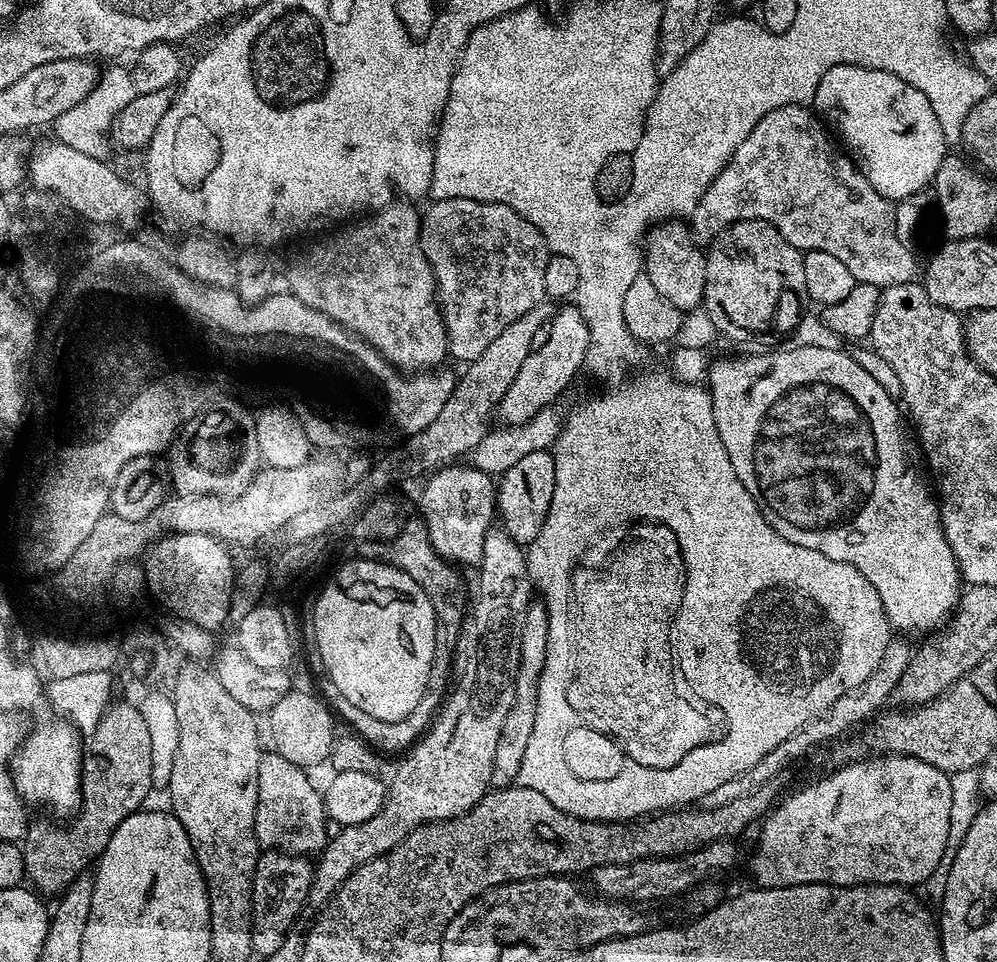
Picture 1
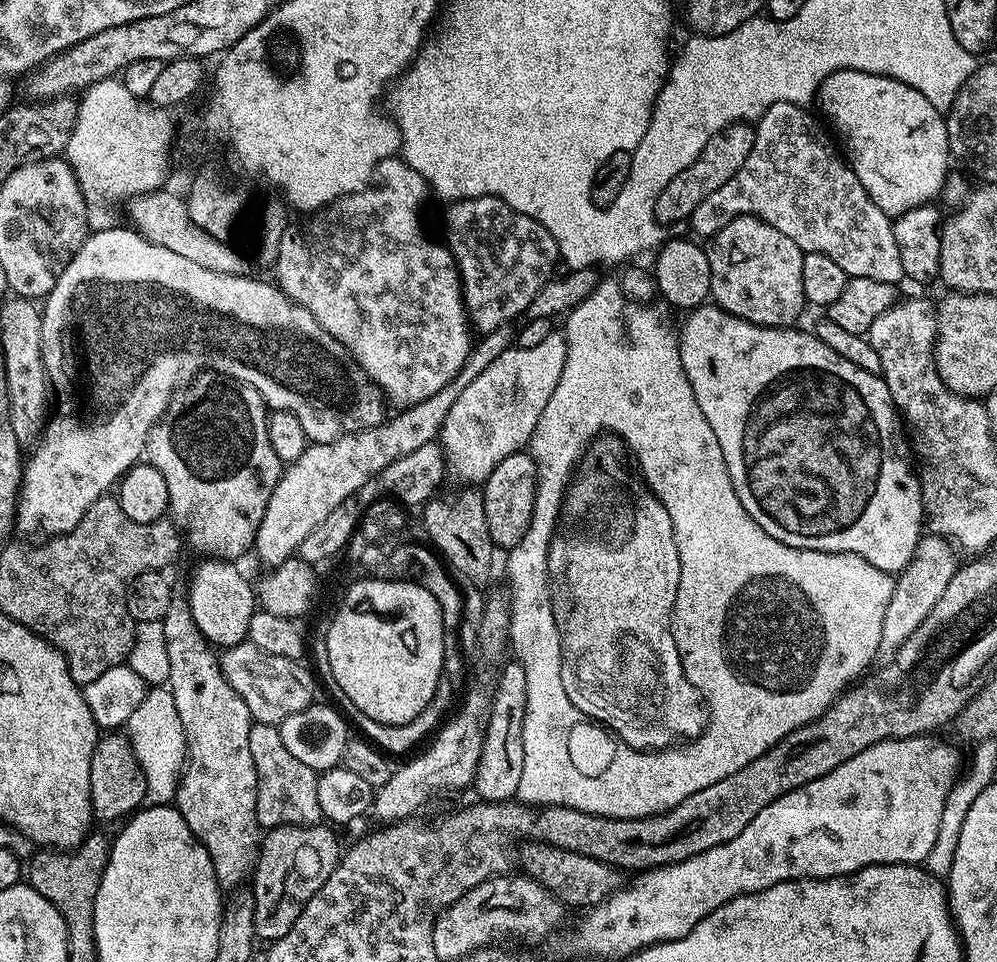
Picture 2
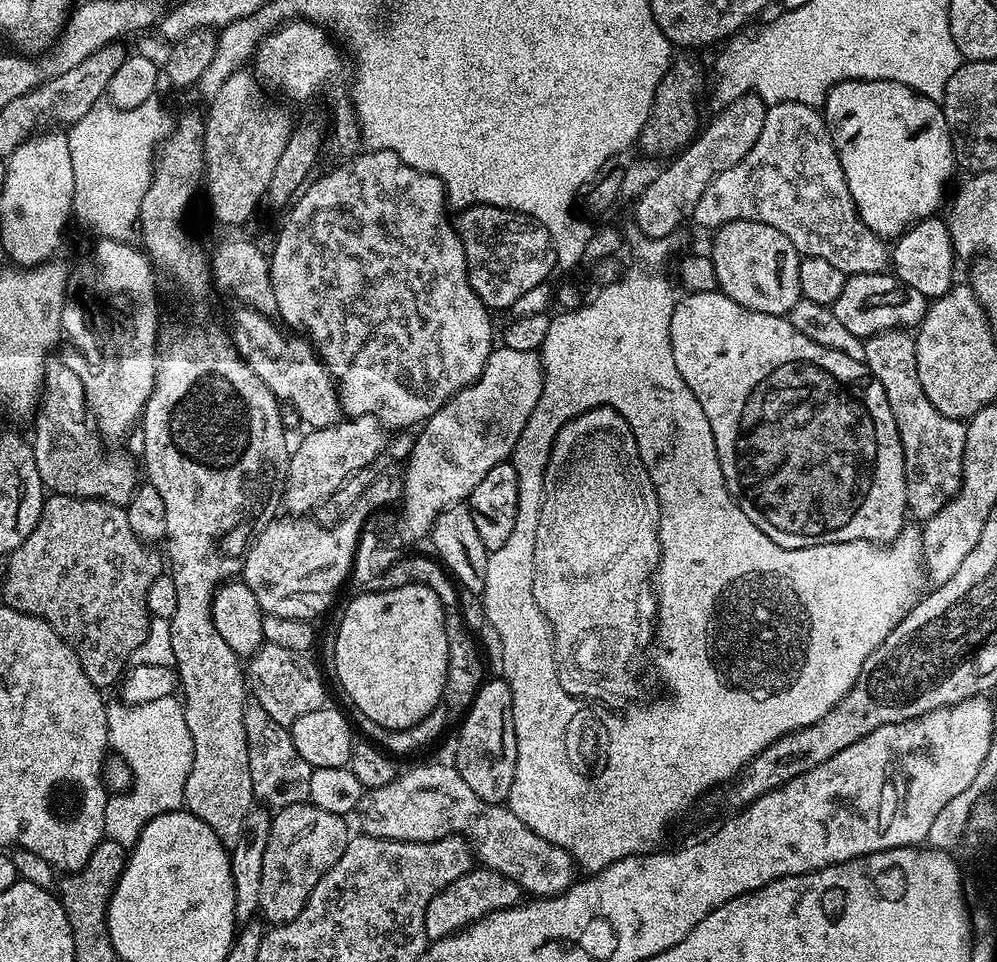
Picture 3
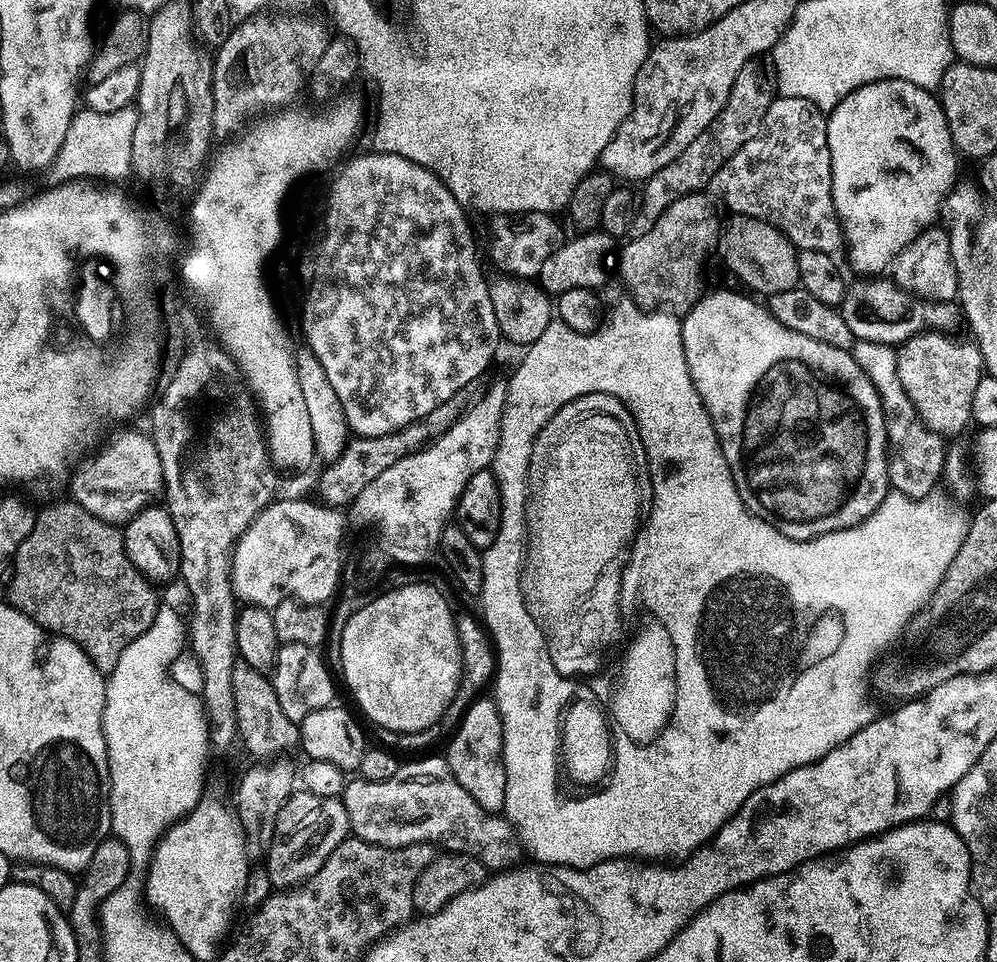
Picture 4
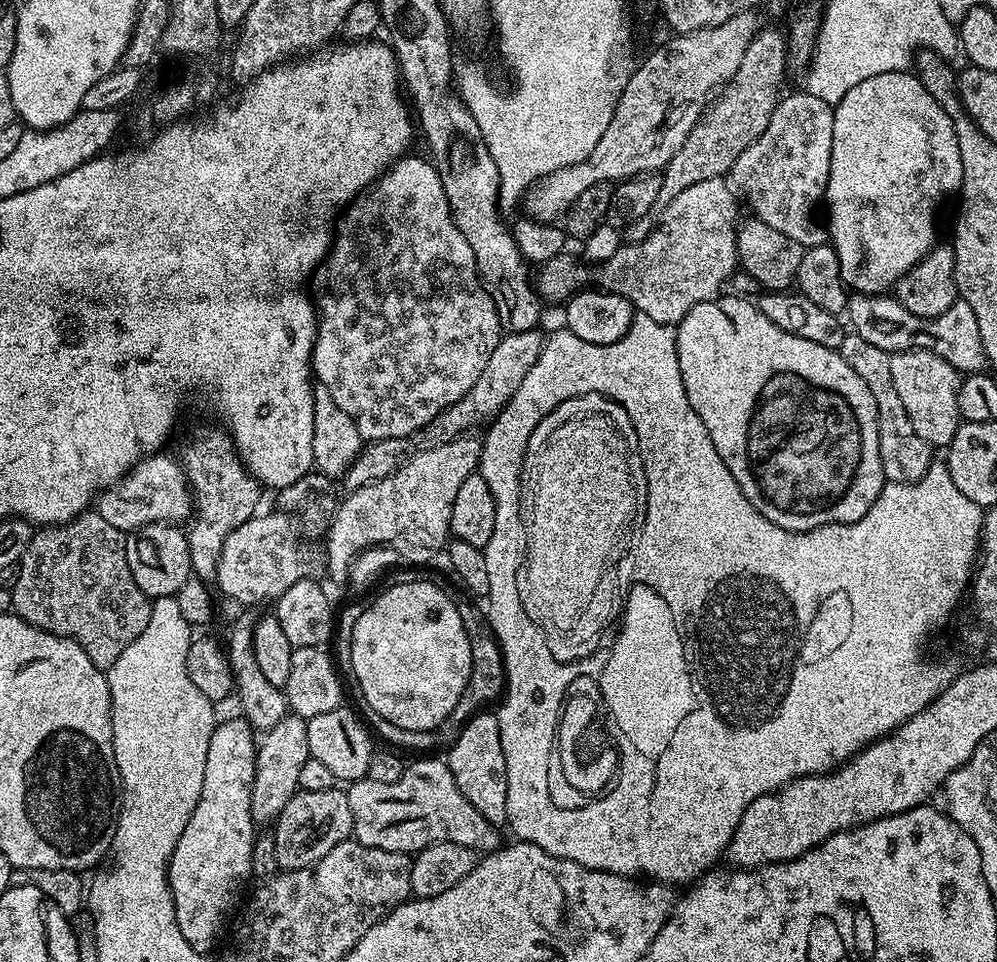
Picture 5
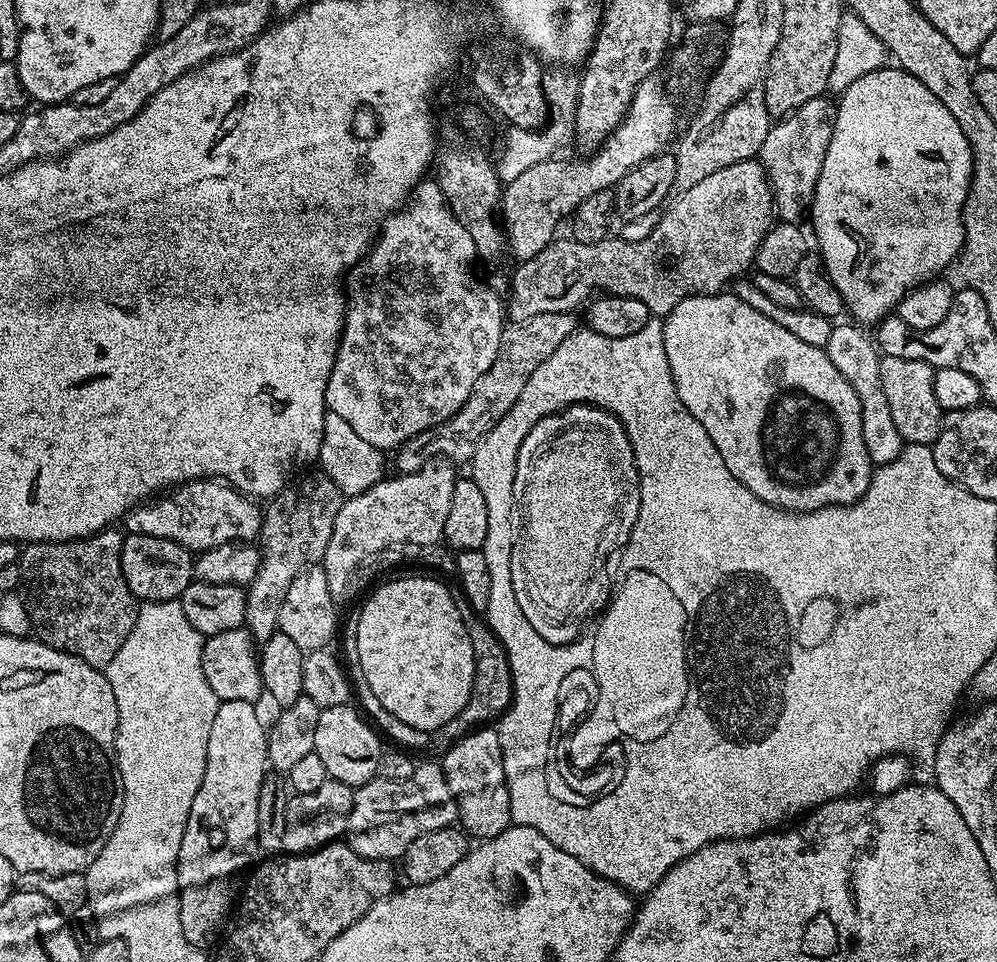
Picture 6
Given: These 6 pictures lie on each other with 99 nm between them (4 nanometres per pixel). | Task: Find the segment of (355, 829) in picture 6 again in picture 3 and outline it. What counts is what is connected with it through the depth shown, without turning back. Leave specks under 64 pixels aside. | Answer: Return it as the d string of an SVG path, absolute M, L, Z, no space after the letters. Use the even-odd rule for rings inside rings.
M451 763L424 764L421 768L412 768L408 773L397 775L394 782L386 786L369 788L360 800L358 817L363 835L377 836L387 840L405 840L406 842L434 842L447 836L462 836L472 846L475 859L481 865L506 878L510 878L525 893L536 898L559 896L578 879L578 865L572 855L554 842L546 842L522 818L518 818L504 804L487 804L462 782L462 774Z

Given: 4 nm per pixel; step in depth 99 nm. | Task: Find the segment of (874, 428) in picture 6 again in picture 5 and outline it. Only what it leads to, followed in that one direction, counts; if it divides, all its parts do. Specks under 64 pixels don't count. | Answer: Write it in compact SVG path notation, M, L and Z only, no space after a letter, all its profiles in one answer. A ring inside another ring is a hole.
M855 334L845 335L838 351L846 362L850 362L858 378L870 386L870 394L874 394L874 402L878 406L878 454L882 458L885 481L890 484L917 484L932 464L934 449L919 436L914 426L910 426L910 414L906 414L902 407L898 390L894 387L894 378L890 374L889 353Z

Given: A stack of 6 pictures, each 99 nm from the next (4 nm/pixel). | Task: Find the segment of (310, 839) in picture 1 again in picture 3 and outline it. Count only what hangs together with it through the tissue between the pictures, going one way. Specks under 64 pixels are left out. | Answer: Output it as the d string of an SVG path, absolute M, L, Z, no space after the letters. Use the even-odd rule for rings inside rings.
M255 702L245 703L244 721L253 797L272 810L305 803L313 768L308 765L306 758L302 758L302 754L298 754L298 750L294 750L291 731L285 725L274 722L274 718L270 718L270 714Z

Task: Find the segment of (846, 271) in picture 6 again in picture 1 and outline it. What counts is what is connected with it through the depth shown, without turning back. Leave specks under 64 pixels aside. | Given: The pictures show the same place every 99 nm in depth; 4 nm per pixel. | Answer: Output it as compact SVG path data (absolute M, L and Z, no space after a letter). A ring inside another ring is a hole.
M839 64L822 74L814 108L836 127L839 143L878 194L897 202L925 191L933 183L946 155L942 126L938 126L934 106L926 102L926 94L914 90L910 82L902 82L886 70Z

